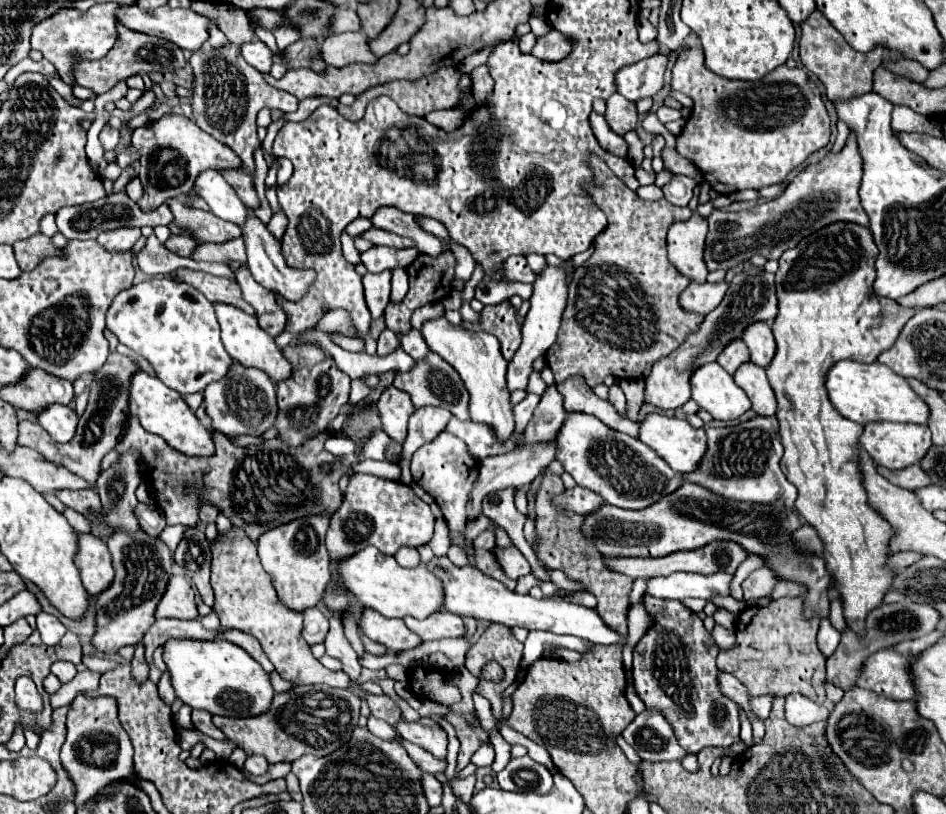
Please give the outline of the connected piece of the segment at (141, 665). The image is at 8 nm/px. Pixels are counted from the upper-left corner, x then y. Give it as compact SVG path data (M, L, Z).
M136 644L136 654L132 660L132 674L136 680L146 680L148 678L148 664L144 658L144 644Z

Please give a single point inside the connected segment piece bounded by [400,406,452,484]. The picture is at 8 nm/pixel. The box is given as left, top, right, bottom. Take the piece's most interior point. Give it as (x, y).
(426, 423)

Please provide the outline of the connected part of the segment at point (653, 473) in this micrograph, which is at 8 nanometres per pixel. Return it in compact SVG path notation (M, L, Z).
M582 412L568 414L558 436L558 456L564 470L576 480L578 486L602 494L608 504L624 510L644 510L660 498L678 490L684 476L674 472L654 450L628 434L610 430L598 418Z

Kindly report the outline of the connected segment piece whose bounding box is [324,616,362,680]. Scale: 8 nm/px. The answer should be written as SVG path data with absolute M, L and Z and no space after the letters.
M334 616L330 618L330 632L328 632L328 636L326 636L324 646L326 646L326 654L328 654L328 656L332 656L332 658L336 658L336 660L342 662L342 670L344 670L352 680L358 678L362 666L358 664L356 652L352 650L350 642L348 642L346 636L344 636L344 630L342 630L340 620L334 618Z

